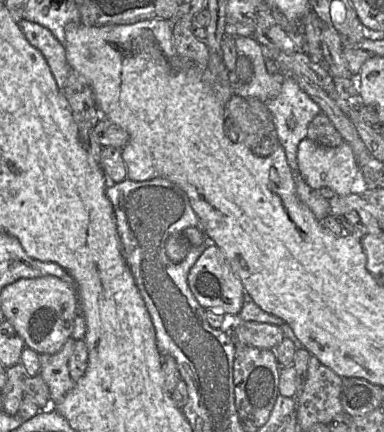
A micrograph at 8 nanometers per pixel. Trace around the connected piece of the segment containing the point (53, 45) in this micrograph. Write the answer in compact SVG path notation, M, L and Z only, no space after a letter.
M26 19L18 24L27 41L42 53L58 88L63 91L71 70L65 48L46 27Z

